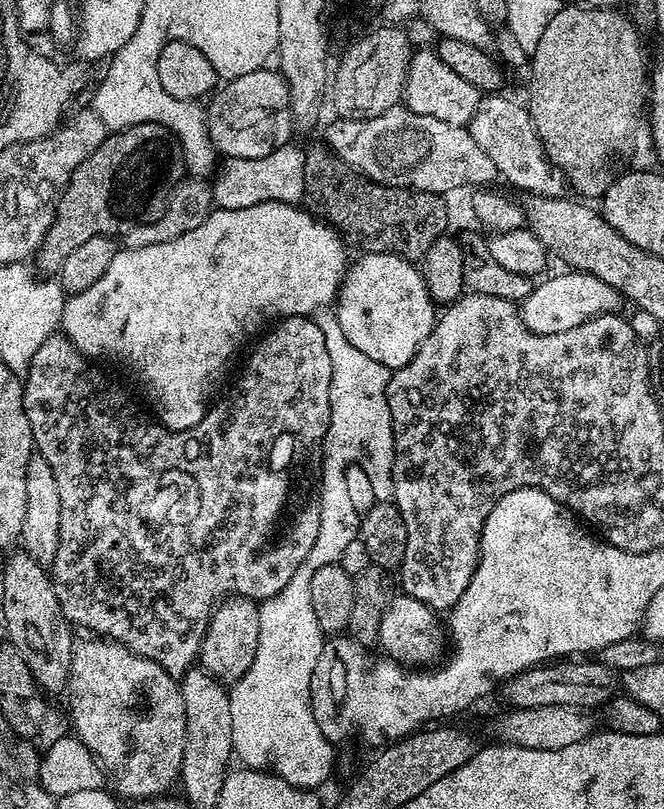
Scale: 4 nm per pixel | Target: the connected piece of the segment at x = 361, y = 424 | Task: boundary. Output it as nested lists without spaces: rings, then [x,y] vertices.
[[[328,310],[315,313],[316,324],[326,334],[326,351],[330,354],[332,367],[332,385],[330,386],[330,426],[324,439],[324,463],[320,470],[318,487],[320,490],[320,525],[318,538],[314,546],[310,546],[310,554],[306,554],[306,562],[298,566],[294,578],[278,590],[269,600],[259,601],[258,614],[258,654],[254,654],[254,662],[250,662],[250,670],[242,674],[242,678],[231,685],[230,698],[230,730],[232,731],[232,747],[239,763],[245,768],[264,770],[264,760],[272,760],[272,744],[304,744],[304,728],[312,728],[314,714],[308,716],[312,709],[310,702],[310,678],[314,674],[314,666],[318,662],[318,654],[322,654],[326,643],[326,633],[318,626],[318,618],[314,614],[314,606],[310,606],[310,578],[314,578],[314,570],[322,570],[322,566],[338,564],[342,553],[350,542],[358,539],[360,534],[361,515],[351,508],[346,494],[346,478],[344,472],[352,464],[359,464],[368,472],[371,485],[377,501],[388,502],[392,495],[392,459],[396,451],[392,445],[392,419],[388,405],[388,377],[390,370],[382,366],[382,362],[374,362],[358,346],[350,346],[350,338],[342,334],[342,326],[338,326],[338,318]]]

